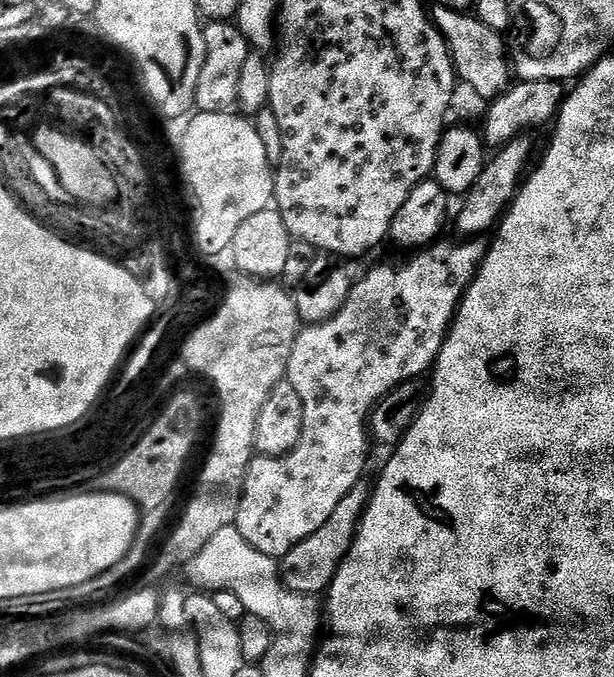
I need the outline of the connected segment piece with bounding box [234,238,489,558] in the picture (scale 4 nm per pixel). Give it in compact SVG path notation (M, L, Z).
M484 238L465 239L464 245L440 243L436 242L429 247L413 251L409 255L412 257L405 264L374 265L361 280L359 277L353 283L342 310L338 310L336 316L330 320L323 320L321 324L309 324L301 327L299 334L296 335L296 341L290 350L286 378L292 383L294 390L298 390L298 398L302 398L302 434L298 438L298 446L294 446L294 450L290 450L285 456L253 455L244 475L242 494L238 502L238 514L234 526L240 531L242 538L246 538L246 542L250 542L250 546L254 546L254 550L273 558L283 558L290 550L294 550L294 546L298 546L298 542L302 538L310 538L310 534L314 534L314 530L320 529L330 519L330 514L334 514L338 502L342 502L342 498L346 498L346 494L350 494L350 490L354 490L354 486L359 480L365 479L364 467L368 464L368 444L370 445L368 417L371 416L372 409L381 398L390 394L390 390L394 390L408 380L423 377L435 365L444 340L448 337L448 328L451 326L453 318L456 317L460 299L464 297L464 292L470 286L470 282L476 277L476 271L480 269L480 263L484 261L489 245L489 241Z

